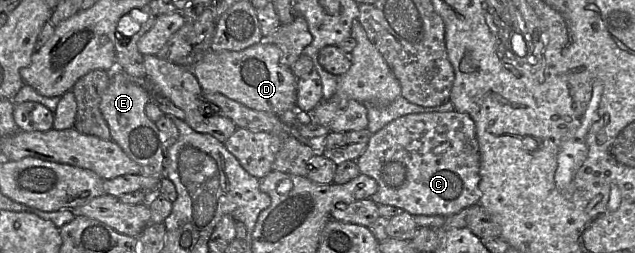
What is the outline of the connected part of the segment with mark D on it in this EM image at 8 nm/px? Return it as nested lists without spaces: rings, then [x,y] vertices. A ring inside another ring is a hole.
[[[261,41],[242,51],[207,51],[196,58],[193,74],[205,92],[220,93],[248,108],[280,115],[298,109],[297,78],[280,62],[281,51],[271,42]]]

